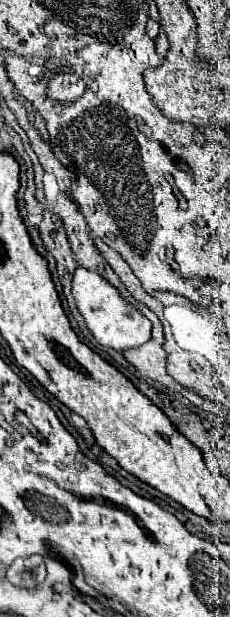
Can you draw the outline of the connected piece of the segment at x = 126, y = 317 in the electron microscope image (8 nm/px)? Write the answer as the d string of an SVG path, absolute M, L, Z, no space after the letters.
M78 266L76 272L74 272L74 280L72 280L72 294L76 298L78 310L84 316L92 336L102 346L108 346L108 348L114 348L118 352L124 352L124 350L136 348L136 346L140 346L140 344L150 340L150 336L152 336L150 334L152 332L150 320L140 310L136 310L132 304L128 304L120 296L120 292L106 278L102 278L100 274Z

